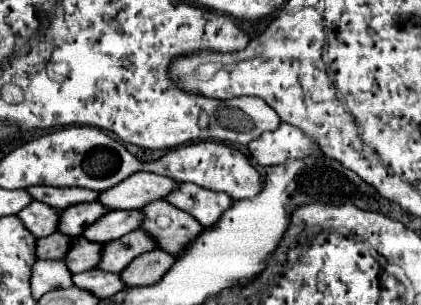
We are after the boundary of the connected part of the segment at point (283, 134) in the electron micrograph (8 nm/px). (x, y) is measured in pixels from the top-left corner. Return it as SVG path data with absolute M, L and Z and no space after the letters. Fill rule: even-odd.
M281 124L273 132L263 132L257 140L251 140L247 148L259 166L277 166L289 156L305 158L319 152L317 144L309 136L303 136L301 130L289 124Z

